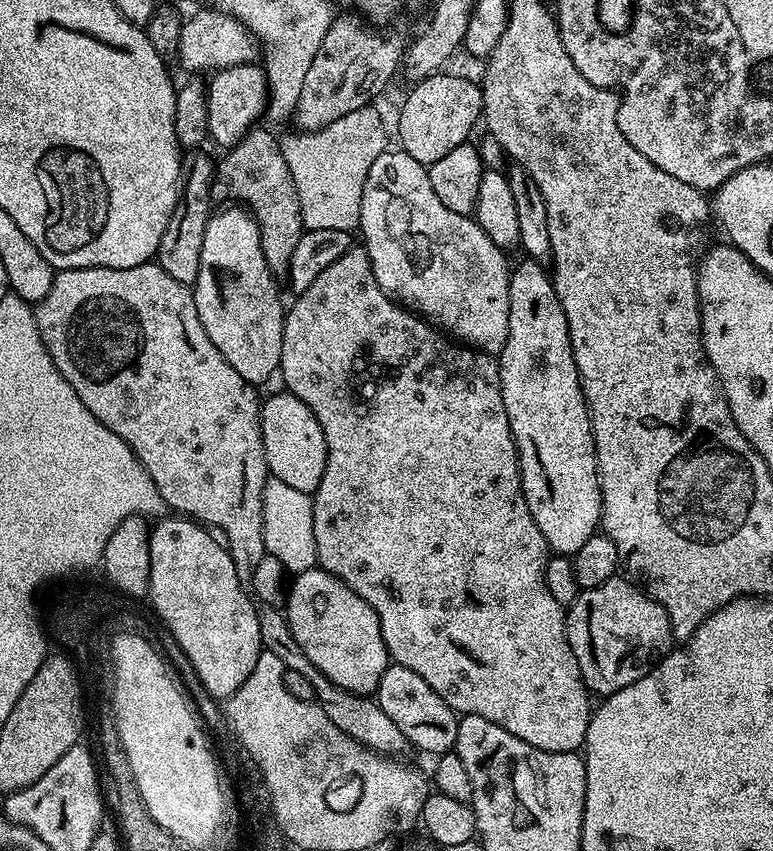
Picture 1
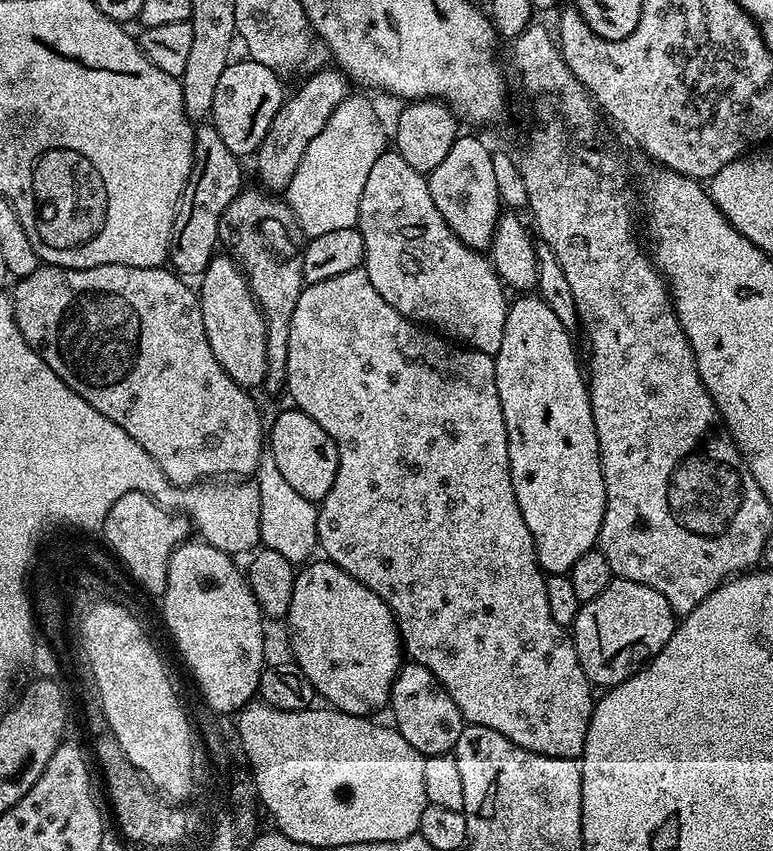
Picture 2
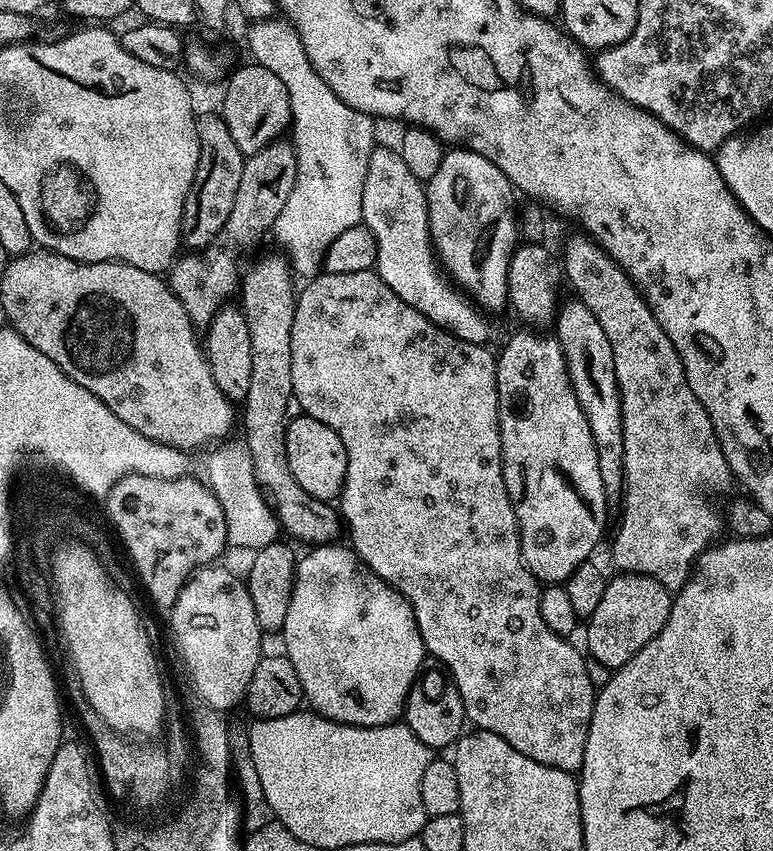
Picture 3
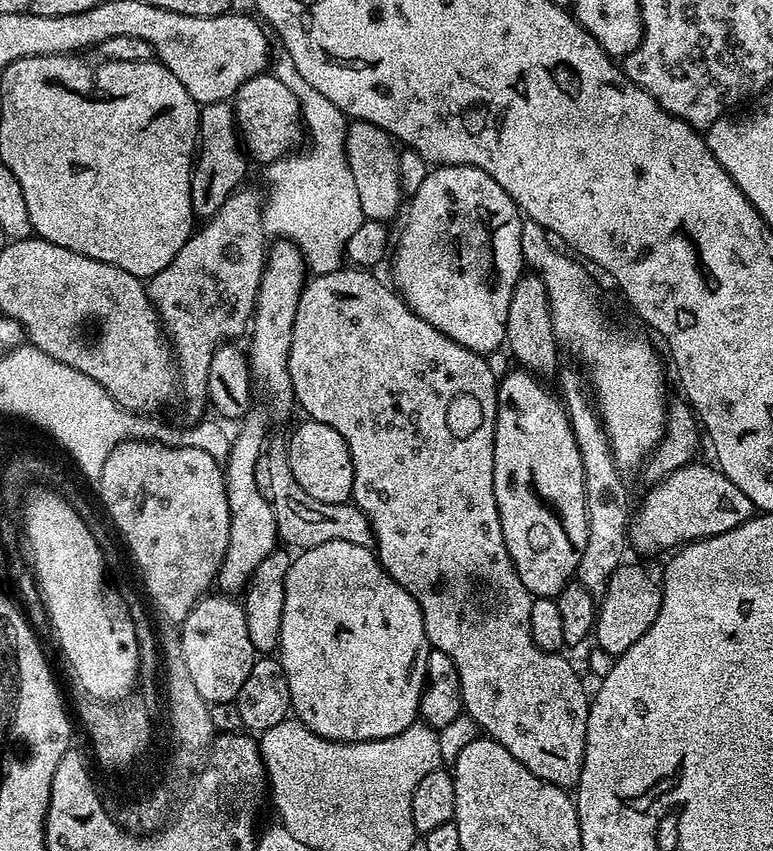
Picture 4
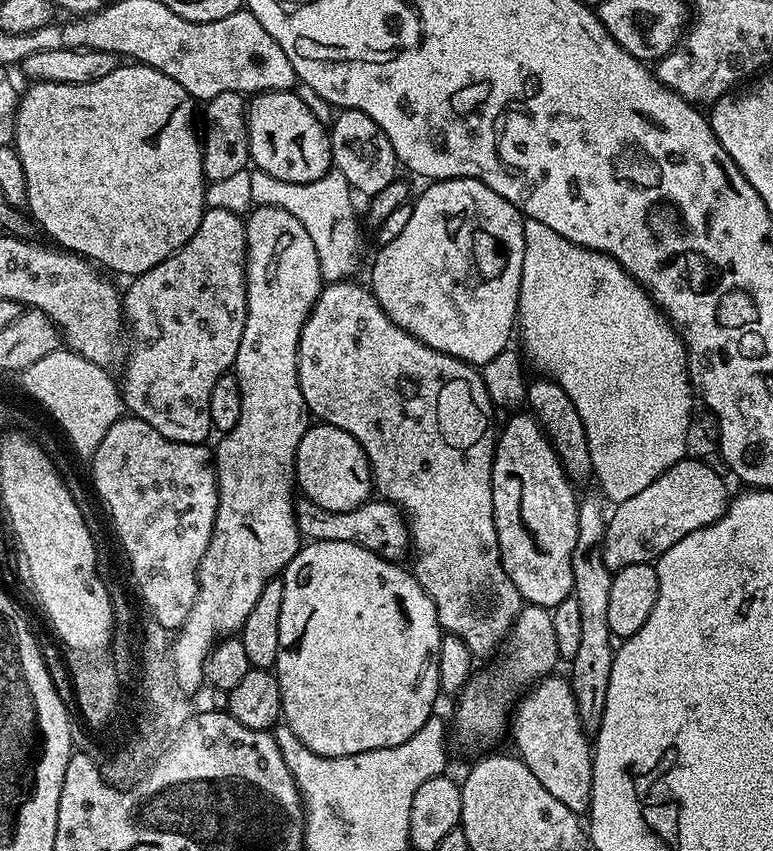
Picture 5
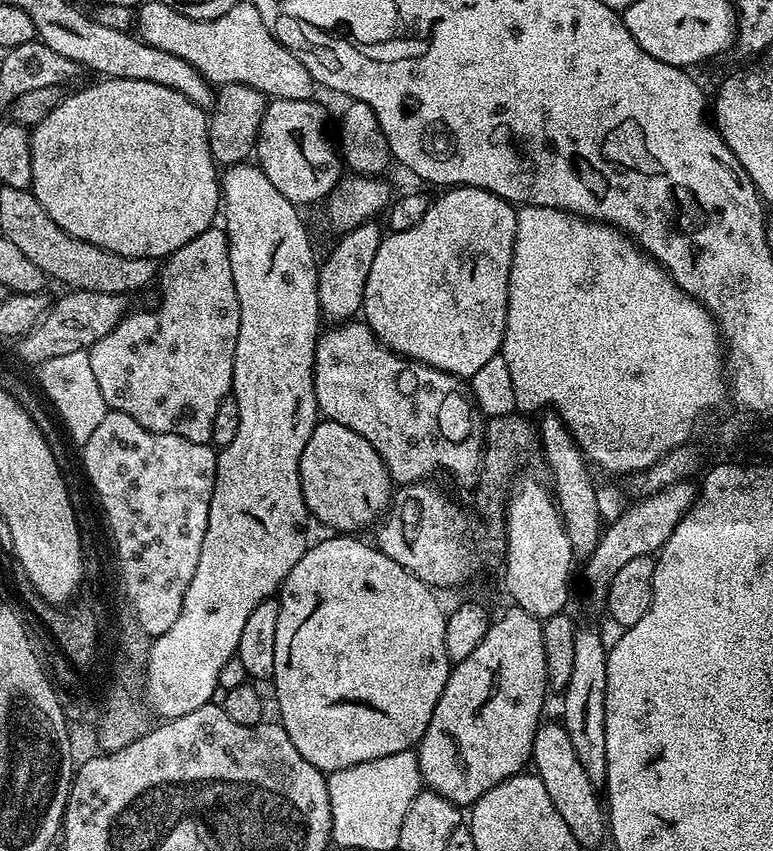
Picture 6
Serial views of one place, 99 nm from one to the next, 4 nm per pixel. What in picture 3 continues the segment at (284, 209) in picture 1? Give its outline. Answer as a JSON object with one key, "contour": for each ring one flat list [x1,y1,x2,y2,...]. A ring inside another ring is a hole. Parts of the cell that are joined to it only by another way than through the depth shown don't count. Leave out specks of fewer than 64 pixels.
{"contour":[[276,250,258,257,249,268,243,269,240,277,238,304,246,318,246,326,250,330,250,390,246,390,246,398,242,402,242,424,244,420,242,443,248,448,250,462,254,462,254,478,264,494,264,499,275,512,276,521,279,522,283,535,285,537,293,536,293,538,288,538,293,541,301,540,302,543,308,544,304,546,319,546,331,544,339,537,336,536,339,532,341,535,342,517,331,503,316,500,310,494,306,494,294,482,294,476,290,474,290,468,286,462,286,430,290,419,288,400,290,404,293,399,292,375,290,374,290,334,294,326,294,310,298,295,297,285,292,285,292,280,294,281,294,273,288,257]]}

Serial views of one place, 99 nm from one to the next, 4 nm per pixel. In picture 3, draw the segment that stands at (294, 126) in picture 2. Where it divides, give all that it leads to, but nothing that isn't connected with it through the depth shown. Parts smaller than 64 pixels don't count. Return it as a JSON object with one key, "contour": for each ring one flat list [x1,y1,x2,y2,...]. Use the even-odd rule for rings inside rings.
{"contour":[[291,139,271,140,261,152,247,157,242,170,242,182,238,182,238,195,234,197,234,210,226,218,226,226,220,232,220,240,203,250,192,250,181,255,173,263,167,277,168,287,182,302,193,325,207,326,220,313,220,309,237,295,242,275,241,265,236,265,236,252,256,244,264,231,276,223,290,190,294,190,296,177,296,149]]}

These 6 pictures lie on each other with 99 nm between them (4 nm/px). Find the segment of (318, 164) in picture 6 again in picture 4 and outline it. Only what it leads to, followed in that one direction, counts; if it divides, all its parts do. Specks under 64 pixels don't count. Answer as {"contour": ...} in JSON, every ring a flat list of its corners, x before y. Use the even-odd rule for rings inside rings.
{"contour":[[274,74,255,76,247,80,236,91,234,107,240,139,253,161,261,160,261,165,267,166,272,161,289,155,301,143,300,103,298,98,294,98,290,86,282,86,282,82]]}

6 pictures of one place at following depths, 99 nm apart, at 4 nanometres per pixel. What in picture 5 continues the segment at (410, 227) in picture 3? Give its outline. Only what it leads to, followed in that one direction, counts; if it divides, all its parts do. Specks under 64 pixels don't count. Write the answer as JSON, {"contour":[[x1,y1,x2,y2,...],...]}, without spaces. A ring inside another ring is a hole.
{"contour":[[345,108,335,113,328,133,332,147,332,163,335,171,346,178,353,193,371,198,378,190,386,190,392,180,397,179,398,161,394,154,394,146,390,146,390,138,382,134,382,126,370,118,370,114,362,114,362,110]]}

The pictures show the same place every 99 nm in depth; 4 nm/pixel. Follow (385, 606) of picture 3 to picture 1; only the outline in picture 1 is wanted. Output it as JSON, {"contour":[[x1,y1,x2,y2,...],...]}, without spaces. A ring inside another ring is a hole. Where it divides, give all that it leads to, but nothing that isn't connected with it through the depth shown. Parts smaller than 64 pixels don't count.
{"contour":[[319,566,306,569,293,580,296,581,293,584,291,581,286,592,286,609,288,608,288,628,292,631,293,642,300,647,299,655,312,662,330,682,336,683,342,690,362,696,375,693,378,682,390,663,378,614,374,614,372,607,358,598,350,586]]}

